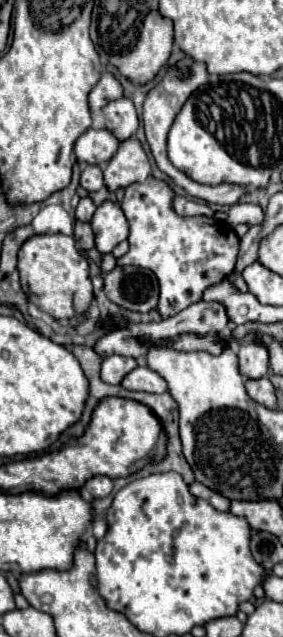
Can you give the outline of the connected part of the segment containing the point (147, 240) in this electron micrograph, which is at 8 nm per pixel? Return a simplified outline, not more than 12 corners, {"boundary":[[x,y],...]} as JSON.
{"boundary":[[154,178],[126,188],[130,250],[164,318],[234,270],[238,236],[182,218]]}

